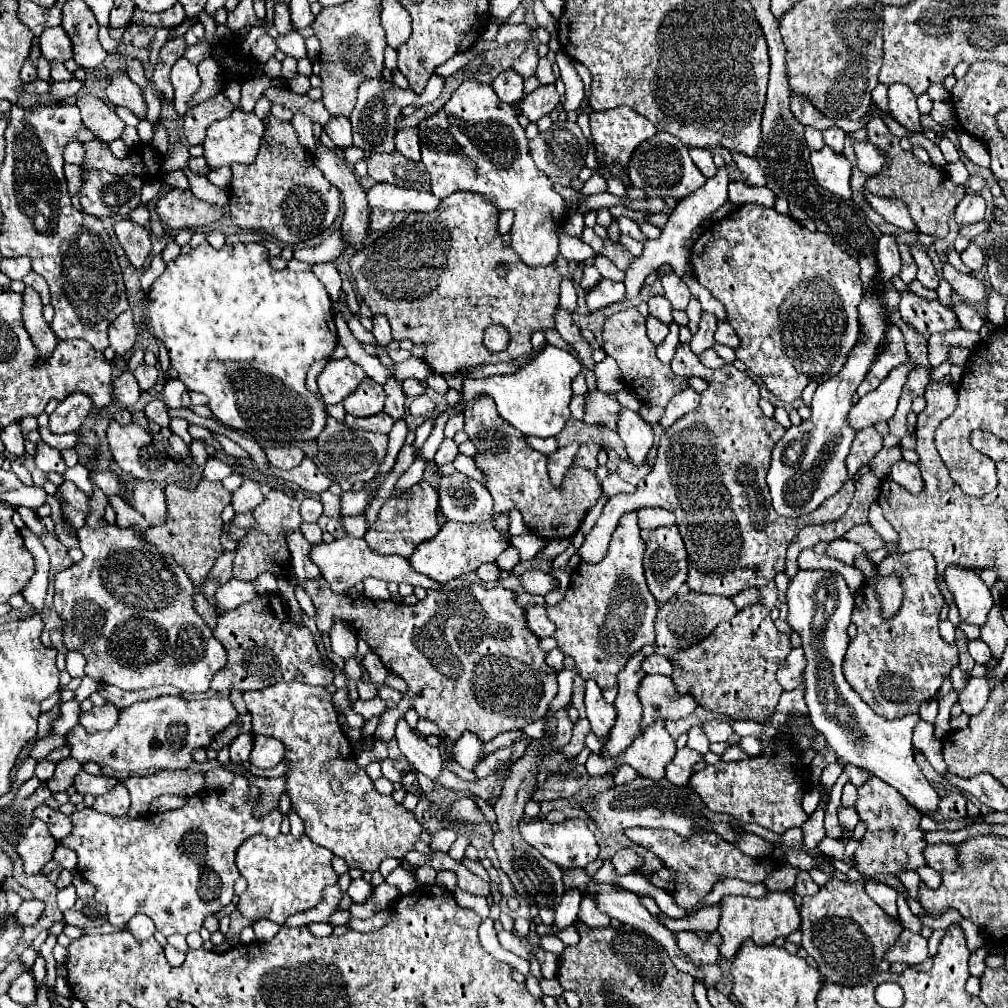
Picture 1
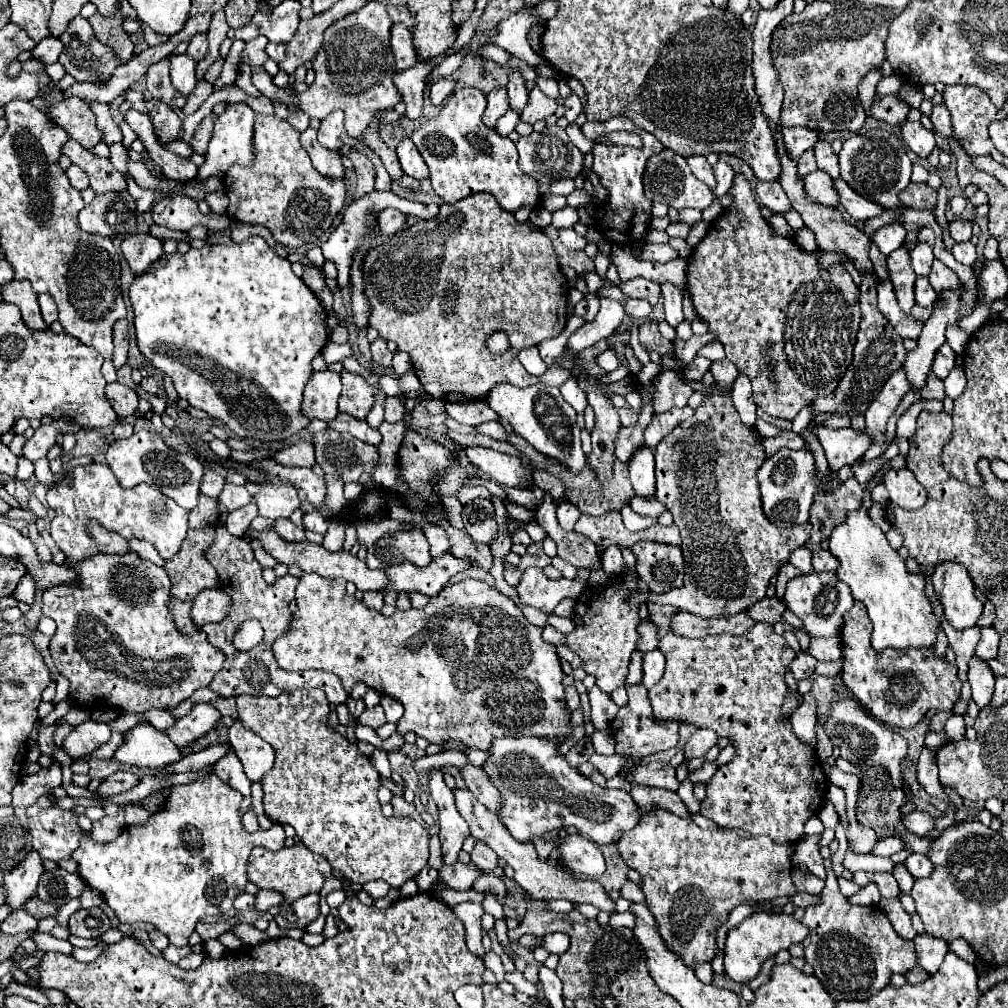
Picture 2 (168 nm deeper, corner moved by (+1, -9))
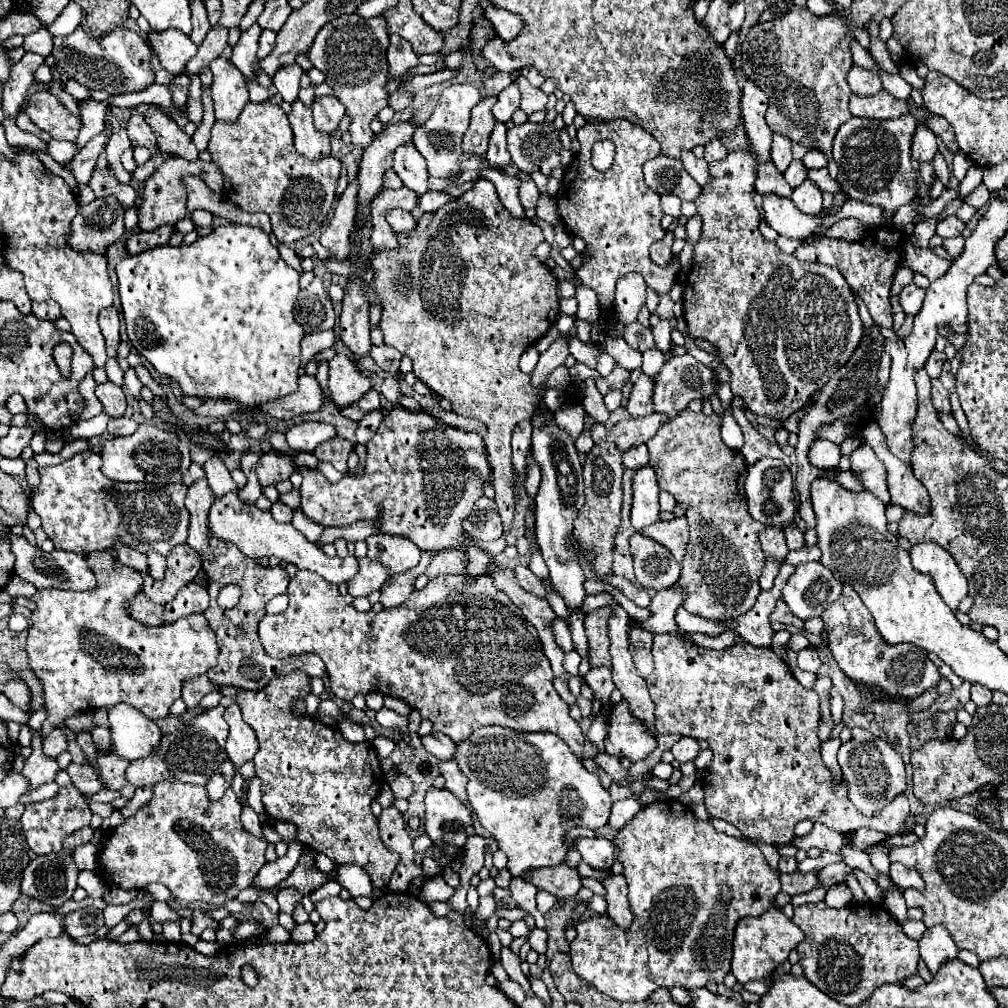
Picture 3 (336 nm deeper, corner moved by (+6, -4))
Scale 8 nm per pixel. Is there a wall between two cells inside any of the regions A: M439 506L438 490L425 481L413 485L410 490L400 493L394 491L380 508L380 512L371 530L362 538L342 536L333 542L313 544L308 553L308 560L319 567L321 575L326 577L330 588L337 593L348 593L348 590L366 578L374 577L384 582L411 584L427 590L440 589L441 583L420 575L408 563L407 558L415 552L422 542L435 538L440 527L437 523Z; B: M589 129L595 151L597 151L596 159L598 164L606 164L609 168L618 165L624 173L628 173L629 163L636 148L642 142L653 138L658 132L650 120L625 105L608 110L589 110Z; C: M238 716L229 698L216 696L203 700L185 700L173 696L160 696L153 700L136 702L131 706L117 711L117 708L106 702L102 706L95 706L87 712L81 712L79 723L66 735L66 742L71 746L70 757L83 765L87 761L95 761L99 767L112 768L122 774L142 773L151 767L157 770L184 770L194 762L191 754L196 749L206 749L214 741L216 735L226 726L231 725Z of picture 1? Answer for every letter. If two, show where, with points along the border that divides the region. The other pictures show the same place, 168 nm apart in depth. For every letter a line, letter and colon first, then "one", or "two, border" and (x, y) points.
A: two, border (362, 536), (373, 551), (379, 554), (403, 555), (406, 558)
B: one
C: two, border (120, 711), (116, 722), (109, 729), (89, 733), (78, 725)

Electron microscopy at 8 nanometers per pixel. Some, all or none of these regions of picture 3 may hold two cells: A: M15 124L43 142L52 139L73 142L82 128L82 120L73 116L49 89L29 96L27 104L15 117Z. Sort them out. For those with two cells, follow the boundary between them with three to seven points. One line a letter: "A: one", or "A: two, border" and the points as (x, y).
A: two, border (23, 108), (28, 117), (52, 138)

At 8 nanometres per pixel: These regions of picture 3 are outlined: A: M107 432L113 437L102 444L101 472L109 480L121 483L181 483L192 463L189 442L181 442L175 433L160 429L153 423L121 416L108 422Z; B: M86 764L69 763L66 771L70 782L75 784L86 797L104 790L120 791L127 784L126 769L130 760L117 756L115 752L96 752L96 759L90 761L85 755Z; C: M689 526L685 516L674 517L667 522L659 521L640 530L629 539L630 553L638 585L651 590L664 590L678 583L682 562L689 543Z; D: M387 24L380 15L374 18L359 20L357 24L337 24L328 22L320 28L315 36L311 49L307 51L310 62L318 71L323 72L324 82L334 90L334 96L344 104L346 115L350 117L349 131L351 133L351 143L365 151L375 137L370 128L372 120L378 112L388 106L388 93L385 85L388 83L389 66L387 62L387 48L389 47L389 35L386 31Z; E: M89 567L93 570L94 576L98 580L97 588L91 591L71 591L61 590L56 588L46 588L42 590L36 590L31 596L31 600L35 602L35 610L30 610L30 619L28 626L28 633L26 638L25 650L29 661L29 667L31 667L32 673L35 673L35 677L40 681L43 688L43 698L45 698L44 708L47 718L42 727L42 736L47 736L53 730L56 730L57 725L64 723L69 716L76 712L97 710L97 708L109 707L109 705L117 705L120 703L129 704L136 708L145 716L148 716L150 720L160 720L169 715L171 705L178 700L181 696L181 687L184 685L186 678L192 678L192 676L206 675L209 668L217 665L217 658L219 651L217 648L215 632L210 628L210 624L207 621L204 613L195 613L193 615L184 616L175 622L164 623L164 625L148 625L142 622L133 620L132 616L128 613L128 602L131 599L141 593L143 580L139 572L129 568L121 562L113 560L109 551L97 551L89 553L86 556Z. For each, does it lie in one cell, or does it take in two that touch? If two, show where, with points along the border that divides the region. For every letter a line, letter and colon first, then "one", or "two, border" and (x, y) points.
A: two, border (140, 422), (137, 428), (129, 435), (113, 437)
B: two, border (85, 765), (89, 765), (96, 772), (103, 788)
C: two, border (640, 533), (648, 535), (661, 543), (681, 563)
D: one
E: one

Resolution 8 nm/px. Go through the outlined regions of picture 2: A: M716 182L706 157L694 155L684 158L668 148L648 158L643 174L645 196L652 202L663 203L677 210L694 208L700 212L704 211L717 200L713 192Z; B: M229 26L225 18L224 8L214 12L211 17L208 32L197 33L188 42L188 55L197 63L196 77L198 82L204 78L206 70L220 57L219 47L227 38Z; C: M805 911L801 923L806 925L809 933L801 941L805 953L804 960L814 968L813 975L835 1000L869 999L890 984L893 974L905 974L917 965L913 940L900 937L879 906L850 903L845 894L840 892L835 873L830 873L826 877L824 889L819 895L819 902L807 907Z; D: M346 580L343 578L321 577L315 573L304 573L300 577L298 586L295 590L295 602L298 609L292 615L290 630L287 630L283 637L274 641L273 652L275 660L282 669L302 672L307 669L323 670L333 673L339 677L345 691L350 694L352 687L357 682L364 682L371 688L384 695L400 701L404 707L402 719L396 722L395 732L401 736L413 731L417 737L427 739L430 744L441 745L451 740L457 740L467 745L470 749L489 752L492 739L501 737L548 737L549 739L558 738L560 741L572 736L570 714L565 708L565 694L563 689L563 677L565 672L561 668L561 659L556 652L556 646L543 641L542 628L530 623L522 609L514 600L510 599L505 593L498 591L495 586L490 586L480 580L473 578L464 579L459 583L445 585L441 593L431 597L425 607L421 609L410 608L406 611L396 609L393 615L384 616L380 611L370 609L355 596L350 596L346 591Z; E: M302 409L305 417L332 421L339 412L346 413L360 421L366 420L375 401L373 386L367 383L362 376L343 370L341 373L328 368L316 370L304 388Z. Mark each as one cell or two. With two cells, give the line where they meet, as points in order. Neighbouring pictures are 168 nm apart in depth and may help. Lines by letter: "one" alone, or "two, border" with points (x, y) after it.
A: two, border (687, 158), (686, 161), (690, 170), (712, 190)
B: two, border (205, 33), (208, 43), (207, 50), (205, 56), (197, 63)
C: one
D: one
E: two, border (341, 373), (340, 382), (342, 387), (338, 397), (339, 411)

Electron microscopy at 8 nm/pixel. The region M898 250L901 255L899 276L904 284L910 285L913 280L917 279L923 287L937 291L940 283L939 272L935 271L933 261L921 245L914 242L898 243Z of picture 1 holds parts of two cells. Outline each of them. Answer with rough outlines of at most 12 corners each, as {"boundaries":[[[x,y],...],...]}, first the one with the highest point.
{"boundaries":[[[909,242],[918,282],[937,291],[939,272],[918,243]],[[898,243],[901,255],[900,279],[910,285],[918,267],[908,244]]]}

